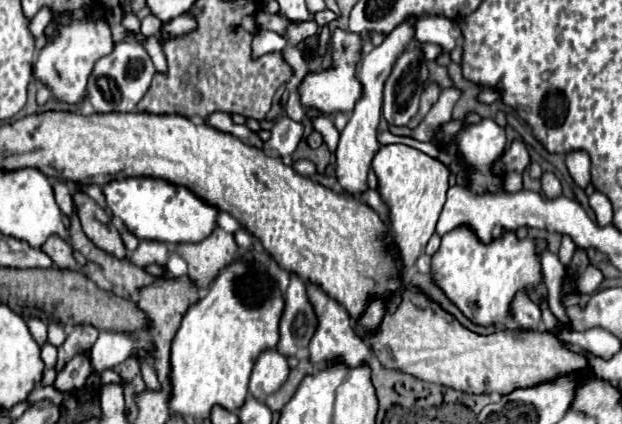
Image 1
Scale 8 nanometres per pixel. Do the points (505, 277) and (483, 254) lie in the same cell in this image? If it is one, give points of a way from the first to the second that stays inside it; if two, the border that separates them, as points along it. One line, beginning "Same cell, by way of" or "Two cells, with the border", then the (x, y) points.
Same cell, by way of (486, 279), (476, 268)

